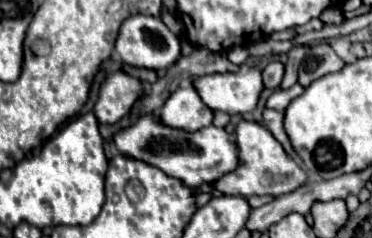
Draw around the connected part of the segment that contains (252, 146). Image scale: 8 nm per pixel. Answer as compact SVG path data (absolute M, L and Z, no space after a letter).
M242 118L236 126L234 142L238 146L238 168L212 182L214 190L218 190L220 194L280 196L280 194L288 194L304 184L306 170L294 158L284 154L284 148L280 146L280 142L276 142L276 138L270 134L270 130L264 124Z

